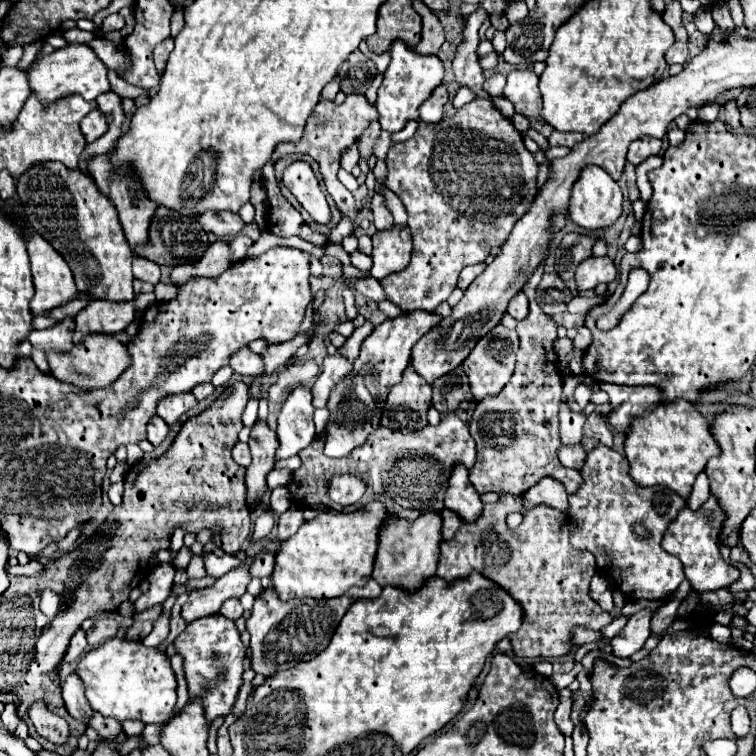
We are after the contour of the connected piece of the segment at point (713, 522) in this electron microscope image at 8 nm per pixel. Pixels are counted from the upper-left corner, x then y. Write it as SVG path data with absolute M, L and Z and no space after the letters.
M710 494L710 498L702 504L700 510L690 510L684 506L676 520L670 524L670 528L664 534L662 548L676 556L684 564L684 574L690 580L692 588L696 592L706 592L706 590L718 590L718 588L728 588L734 580L738 580L740 572L736 566L730 566L728 562L722 560L720 556L720 532L722 532L722 522L726 520L726 512L722 512L716 496Z

